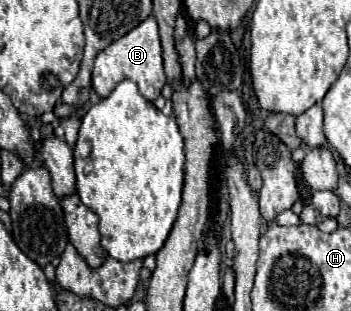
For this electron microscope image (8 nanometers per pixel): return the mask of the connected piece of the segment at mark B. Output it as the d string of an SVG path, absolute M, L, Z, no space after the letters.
M150 16L148 20L144 20L140 26L136 26L134 30L130 30L126 36L122 36L120 40L112 42L110 46L106 46L94 60L94 70L92 70L92 88L94 92L104 98L108 96L108 92L112 92L112 88L124 80L130 78L132 82L136 82L140 94L148 100L156 100L160 96L162 86L166 84L166 76L164 76L164 68L162 68L162 50L160 50L160 36L158 36L158 24L154 20L154 16Z

